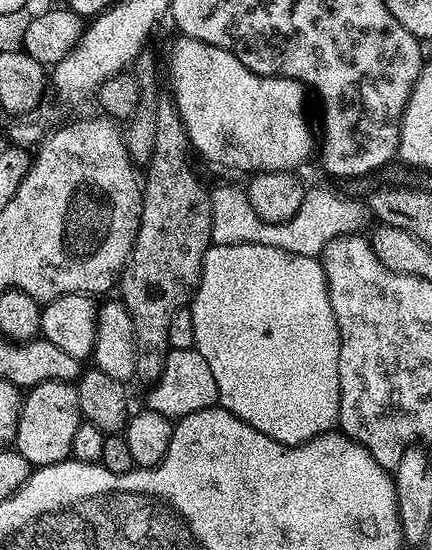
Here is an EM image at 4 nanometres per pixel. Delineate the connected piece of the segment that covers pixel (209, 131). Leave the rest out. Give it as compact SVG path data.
M178 37L173 46L173 94L177 111L189 133L194 151L197 150L209 162L217 166L230 166L233 170L288 170L305 162L315 150L315 134L309 131L305 119L306 87L294 78L264 78L251 72L243 60L223 48L215 48L194 38Z

